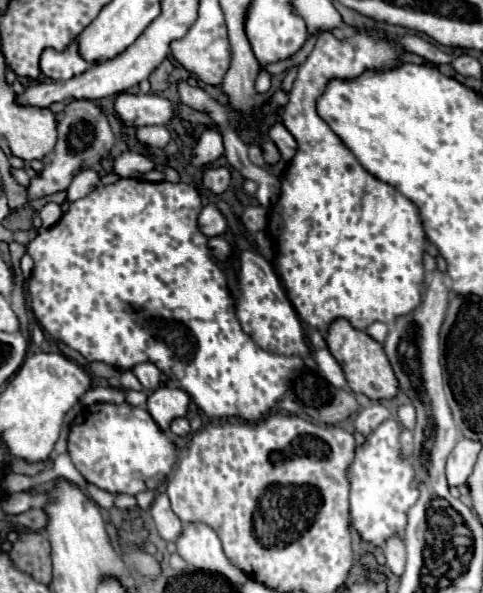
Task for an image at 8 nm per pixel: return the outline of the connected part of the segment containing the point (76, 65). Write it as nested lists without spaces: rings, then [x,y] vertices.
[[[78,40],[70,42],[64,52],[58,52],[54,48],[46,48],[40,56],[42,74],[54,82],[64,82],[64,80],[70,80],[78,74],[84,74],[90,66],[92,66],[92,62],[86,62],[80,56]]]

